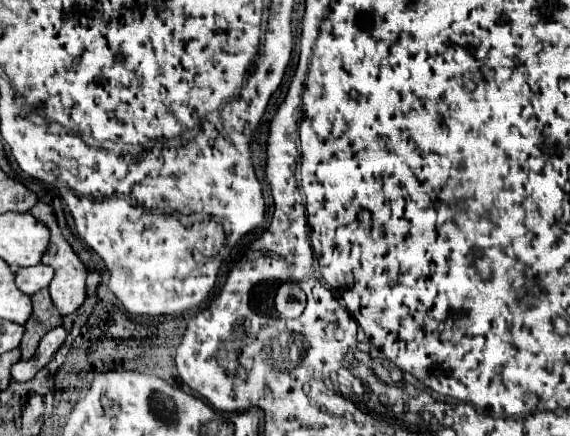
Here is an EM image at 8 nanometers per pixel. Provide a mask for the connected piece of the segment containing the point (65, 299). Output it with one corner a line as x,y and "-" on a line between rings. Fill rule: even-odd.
38,203
38,205
34,205
34,207
30,209
30,213
32,213
38,221
46,223
48,229
50,229
50,233
52,233
52,237
50,237
50,247
52,247
52,249
48,249
46,259
42,259
44,263
52,265
54,271
56,271
54,281
50,283
48,289
50,289
52,301
54,301
54,305
58,307
58,311
60,311
62,315
70,315
70,313
74,313
74,311
84,303
84,299
86,299
86,267
84,267
84,263
80,261
80,257
74,253
74,249
68,245
68,241
64,239
60,227
58,227
58,219
56,219
56,215
54,215
54,209
52,209
50,205

